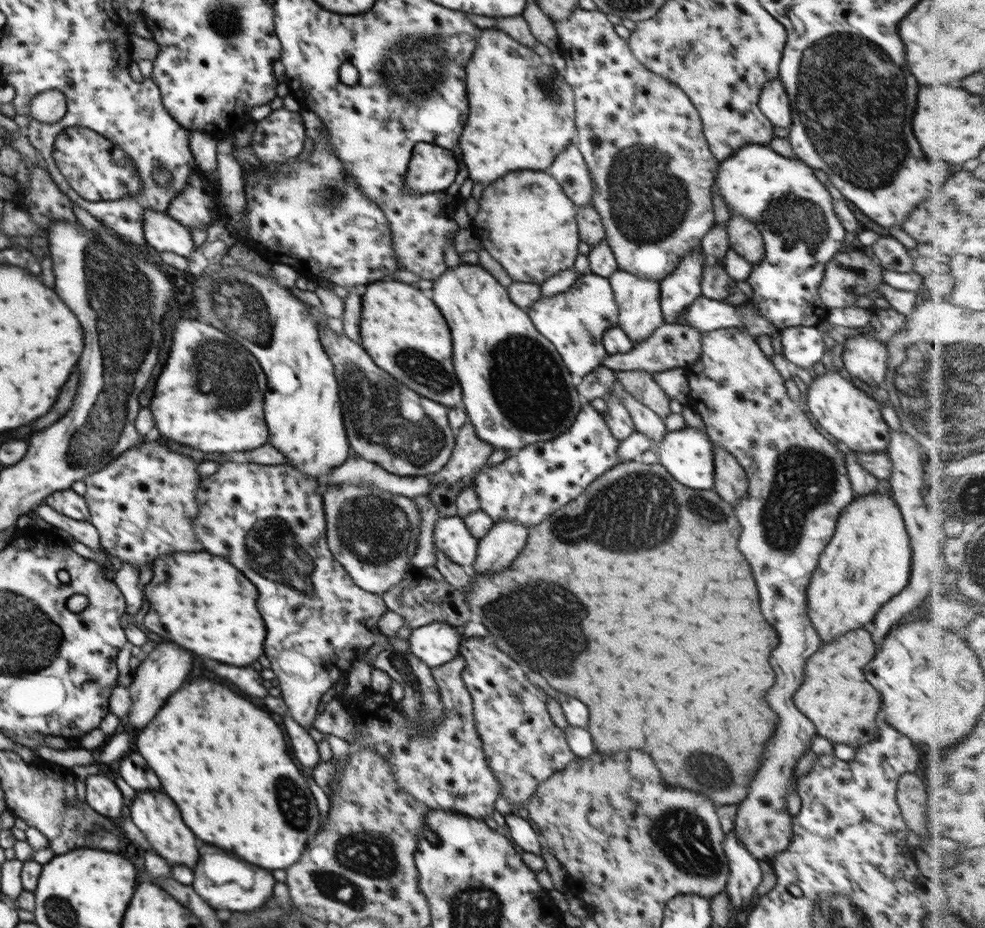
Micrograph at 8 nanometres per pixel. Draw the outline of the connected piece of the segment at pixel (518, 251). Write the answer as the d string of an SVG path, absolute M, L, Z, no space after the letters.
M548 171L510 172L488 183L485 188L472 229L478 232L476 235L482 242L482 248L498 260L513 281L542 284L557 272L574 266L581 241L576 206Z

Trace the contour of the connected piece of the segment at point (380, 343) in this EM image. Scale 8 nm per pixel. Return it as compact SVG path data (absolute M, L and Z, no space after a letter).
M402 282L370 283L362 296L360 336L372 360L404 386L445 407L462 406L461 384L452 368L450 328L436 304L418 288Z

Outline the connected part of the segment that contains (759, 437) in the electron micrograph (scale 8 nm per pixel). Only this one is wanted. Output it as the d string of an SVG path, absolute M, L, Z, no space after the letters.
M741 327L721 328L701 335L700 358L686 368L691 388L687 404L702 417L705 432L713 444L721 446L734 456L746 471L748 490L742 500L734 506L736 518L742 524L738 550L752 566L756 586L760 592L762 614L780 634L780 644L770 658L770 664L776 672L776 682L766 698L768 706L778 716L778 730L766 744L762 766L758 768L746 798L738 804L733 826L736 839L746 845L746 850L751 852L754 858L770 861L790 845L793 835L793 816L788 813L790 786L794 786L796 791L796 782L799 780L796 769L803 766L808 759L812 740L817 736L814 723L792 702L792 694L800 688L804 678L804 664L822 642L807 615L806 592L812 574L818 566L820 555L836 530L840 512L855 500L855 496L847 475L844 449L836 447L816 431L808 416L800 409L800 404L790 399L784 385L785 378L780 376L772 360L769 360L758 347L757 339Z

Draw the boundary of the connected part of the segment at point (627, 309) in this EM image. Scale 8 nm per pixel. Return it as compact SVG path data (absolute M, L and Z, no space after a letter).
M616 269L608 278L619 308L619 327L631 338L633 344L645 341L665 320L661 311L661 290L658 280L638 278L625 270Z

